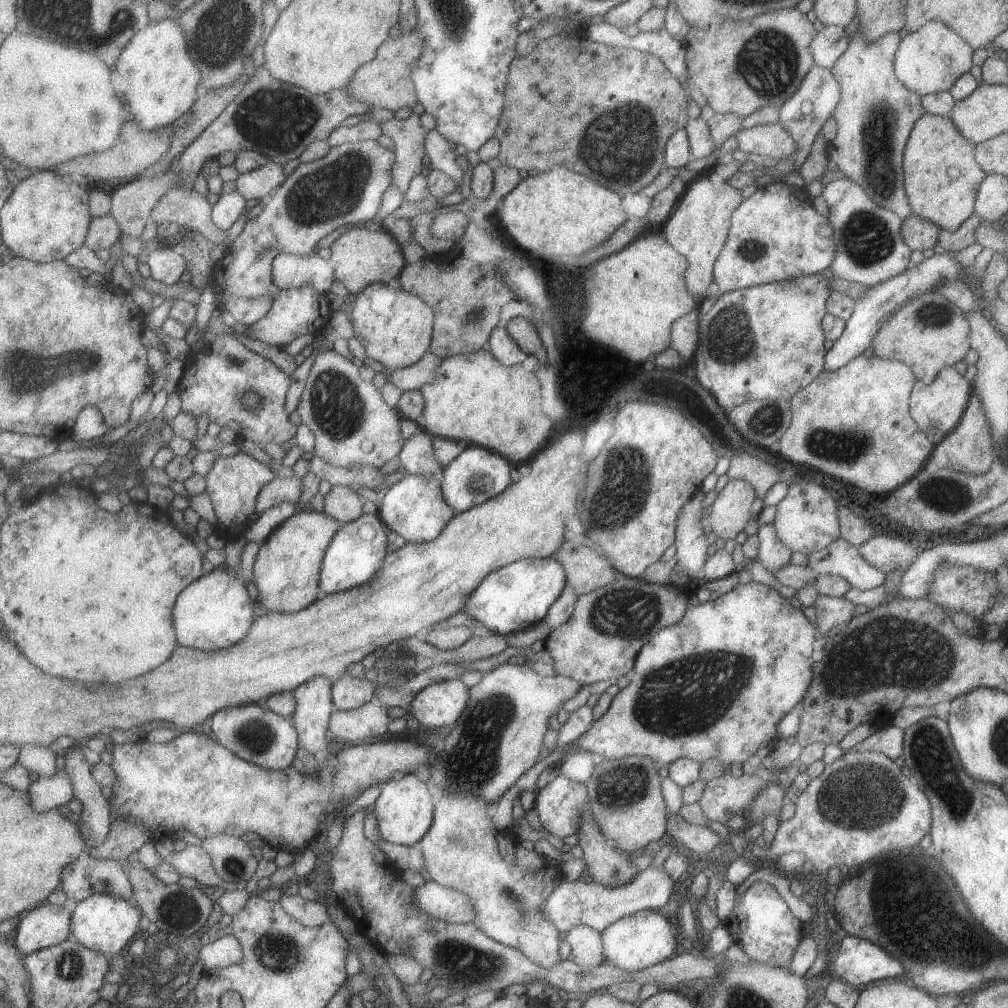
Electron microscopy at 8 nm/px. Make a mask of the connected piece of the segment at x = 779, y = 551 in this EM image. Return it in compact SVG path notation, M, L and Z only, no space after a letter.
M774 523L759 525L758 558L762 566L770 573L789 563L793 550L790 550L779 538Z

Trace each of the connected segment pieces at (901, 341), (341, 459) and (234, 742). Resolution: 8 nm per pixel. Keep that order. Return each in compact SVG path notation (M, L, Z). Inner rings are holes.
M926 291L908 299L884 321L873 338L874 355L888 360L900 360L908 365L918 381L931 383L944 367L954 366L964 359L971 347L969 322L953 302L939 292Z
M336 350L317 355L298 412L302 422L316 433L317 455L337 467L362 463L384 468L386 462L400 459L407 443L403 433L404 415L398 406L390 406L382 389L364 380L352 359Z
M265 702L246 703L224 709L214 716L211 728L224 746L243 759L270 770L282 770L292 766L302 747L301 736L293 719L269 709Z

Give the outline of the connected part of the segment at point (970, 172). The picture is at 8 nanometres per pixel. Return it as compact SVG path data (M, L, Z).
M924 113L914 123L903 160L905 191L912 214L901 224L902 238L911 250L933 249L940 229L954 232L975 212L978 188L987 177L976 160L975 148L950 117Z

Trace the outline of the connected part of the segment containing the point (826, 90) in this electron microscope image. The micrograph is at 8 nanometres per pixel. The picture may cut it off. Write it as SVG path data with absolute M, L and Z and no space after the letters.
M814 66L802 81L802 86L779 108L779 121L783 127L792 135L797 144L797 157L795 164L801 166L811 153L814 141L824 123L833 116L834 109L841 97L841 86L834 78L830 69Z

